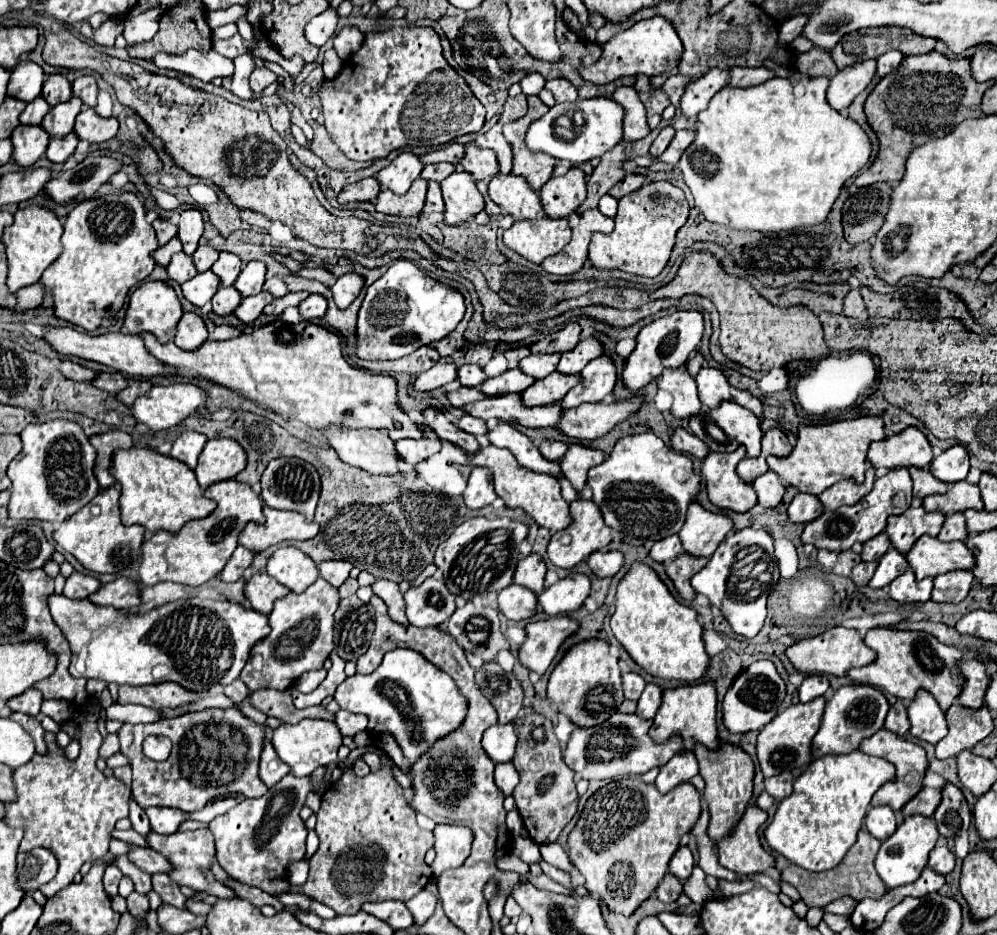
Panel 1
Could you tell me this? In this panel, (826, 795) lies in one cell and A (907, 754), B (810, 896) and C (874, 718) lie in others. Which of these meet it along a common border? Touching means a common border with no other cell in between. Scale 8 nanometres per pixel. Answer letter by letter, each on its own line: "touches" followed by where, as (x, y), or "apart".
A: touches (884, 759)
B: touches (831, 867)
C: touches (835, 753)

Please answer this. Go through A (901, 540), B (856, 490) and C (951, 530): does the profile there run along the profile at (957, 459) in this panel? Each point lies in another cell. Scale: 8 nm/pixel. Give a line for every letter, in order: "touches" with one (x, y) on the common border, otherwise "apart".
A: apart
B: apart
C: apart

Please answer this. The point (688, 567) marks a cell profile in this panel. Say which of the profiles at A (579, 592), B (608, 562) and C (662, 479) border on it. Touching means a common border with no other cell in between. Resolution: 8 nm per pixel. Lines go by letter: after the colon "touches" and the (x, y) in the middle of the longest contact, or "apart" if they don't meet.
A: apart
B: apart
C: apart

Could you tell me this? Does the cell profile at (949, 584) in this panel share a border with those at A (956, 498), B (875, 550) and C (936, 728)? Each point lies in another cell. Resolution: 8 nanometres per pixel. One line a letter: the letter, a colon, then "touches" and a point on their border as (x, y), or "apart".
A: apart
B: apart
C: apart

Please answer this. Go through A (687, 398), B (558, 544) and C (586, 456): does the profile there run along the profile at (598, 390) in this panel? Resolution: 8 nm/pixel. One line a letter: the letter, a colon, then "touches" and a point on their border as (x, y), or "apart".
A: apart
B: apart
C: apart

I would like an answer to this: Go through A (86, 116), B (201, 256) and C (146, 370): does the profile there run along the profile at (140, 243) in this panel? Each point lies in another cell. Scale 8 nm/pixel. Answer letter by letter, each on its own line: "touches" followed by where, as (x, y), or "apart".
A: apart
B: apart
C: touches (82, 329)

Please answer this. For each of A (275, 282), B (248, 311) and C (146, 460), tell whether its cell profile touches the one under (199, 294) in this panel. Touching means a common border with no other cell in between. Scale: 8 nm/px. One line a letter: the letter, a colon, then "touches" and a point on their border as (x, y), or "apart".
A: apart
B: apart
C: apart

